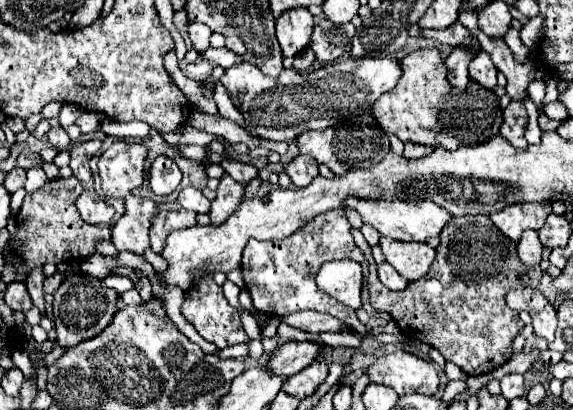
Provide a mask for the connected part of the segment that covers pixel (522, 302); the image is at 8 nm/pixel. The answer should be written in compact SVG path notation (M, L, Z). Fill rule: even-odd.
M516 287L506 295L506 303L516 311L528 311L532 317L532 325L536 335L552 341L556 331L556 309L548 303L548 299L534 287Z

